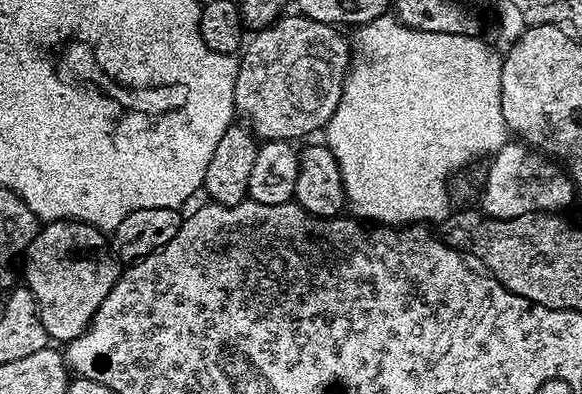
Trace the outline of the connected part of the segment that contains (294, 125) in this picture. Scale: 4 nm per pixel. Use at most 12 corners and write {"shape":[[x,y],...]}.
{"shape":[[279,16],[245,42],[234,112],[262,141],[325,130],[346,41]]}

